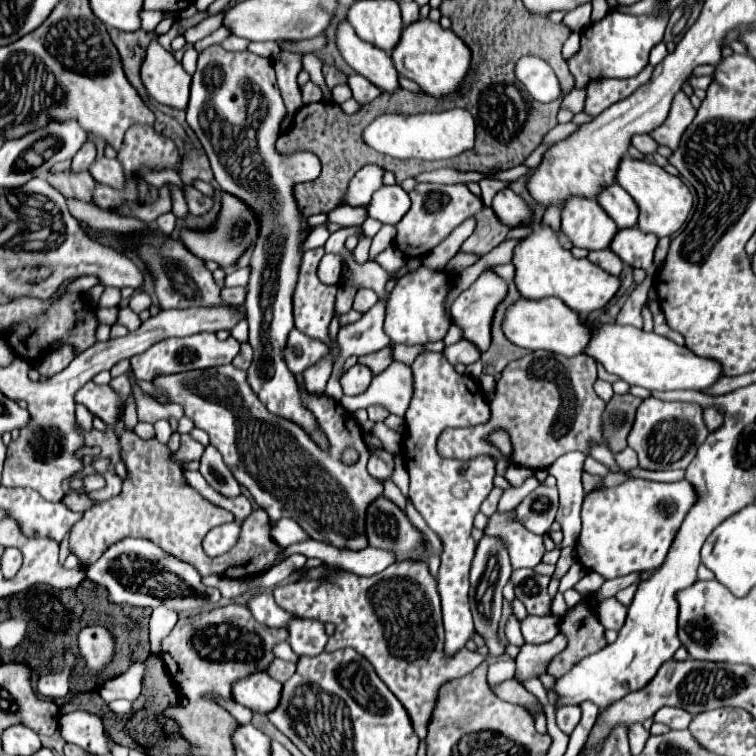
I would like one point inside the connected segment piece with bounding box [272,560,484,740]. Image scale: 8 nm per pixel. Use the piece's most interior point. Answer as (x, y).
(393, 618)

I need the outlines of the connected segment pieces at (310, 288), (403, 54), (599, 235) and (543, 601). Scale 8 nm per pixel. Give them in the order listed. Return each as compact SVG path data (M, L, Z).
M314 248L314 250L308 250L304 254L304 260L302 260L302 266L300 266L300 276L298 276L298 284L296 284L296 292L294 292L294 326L312 336L312 338L318 338L318 340L324 340L328 346L334 348L334 356L338 356L338 344L332 344L330 338L328 338L328 324L334 316L334 296L336 296L336 286L326 286L318 280L316 276L316 270L318 270L318 264L324 256L324 248Z
M420 18L402 28L400 42L392 50L390 58L400 76L414 80L424 92L436 98L446 96L448 92L454 92L460 86L462 76L466 76L468 72L470 60L466 44L452 30L444 30L438 22L432 22L428 18Z
M568 196L560 210L560 232L578 248L602 250L608 248L616 224L608 220L608 214L596 204L594 198Z
M522 568L512 572L510 580L516 586L516 596L524 602L528 614L532 616L550 616L552 614L552 598L548 594L548 576L540 576L530 568Z

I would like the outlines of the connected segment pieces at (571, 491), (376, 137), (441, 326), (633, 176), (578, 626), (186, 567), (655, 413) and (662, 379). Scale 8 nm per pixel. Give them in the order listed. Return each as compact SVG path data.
M579 451L568 452L556 460L548 472L556 476L558 490L560 490L560 508L556 520L562 524L564 540L560 548L574 546L580 534L580 508L584 500L582 488L582 468L586 455Z
M462 108L426 114L382 114L364 128L362 140L376 152L394 158L444 160L454 158L474 146L474 120L472 114Z
M420 266L416 272L402 276L386 306L386 320L384 332L390 336L394 344L426 344L442 340L450 328L450 318L446 312L446 296L452 290L452 272L446 270L432 270Z
M624 156L620 160L618 172L616 172L616 182L638 204L638 210L640 210L640 216L636 222L638 230L652 232L658 238L662 238L662 236L670 236L670 234L678 232L688 222L690 208L692 208L692 194L690 194L688 186L678 176L668 174L658 164L650 164L646 160L636 160L636 158Z
M588 596L570 614L562 618L560 630L568 636L568 646L564 652L554 656L552 662L548 664L546 672L550 676L560 678L584 656L602 650L602 648L596 648L596 636L604 634L604 628L596 620L596 612L594 612L596 604L598 604L596 596Z
M130 538L110 546L102 558L86 568L86 578L104 586L110 594L110 602L114 604L130 604L142 608L168 606L176 612L188 612L202 608L204 604L216 604L220 600L220 590L204 586L200 582L200 574L190 568L190 564L184 564L154 542L142 538Z
M648 398L636 410L634 426L628 436L628 446L638 454L640 468L674 470L686 468L690 464L706 436L708 430L704 428L702 420L702 406L690 402L664 402L658 398Z
M586 316L580 318L582 324L590 328L590 342L584 348L584 354L594 358L594 362L600 362L608 374L618 376L630 386L642 386L648 390L706 390L720 378L720 364L688 354L684 346L678 346L664 336L632 326L596 324Z

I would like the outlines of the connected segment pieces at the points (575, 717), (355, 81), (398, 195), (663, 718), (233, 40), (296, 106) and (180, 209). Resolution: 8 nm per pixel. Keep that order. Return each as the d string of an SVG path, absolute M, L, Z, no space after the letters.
M560 708L556 712L556 722L558 722L558 728L566 734L572 734L572 730L576 728L576 724L580 722L580 708Z
M354 74L348 78L348 86L352 88L352 94L354 94L354 100L360 102L360 104L366 104L368 100L374 100L376 96L382 94L382 90L378 86L374 86L370 80L366 80L364 76L360 74Z
M382 186L374 192L368 204L368 216L380 220L382 224L398 224L410 208L410 198L402 186Z
M660 708L656 714L654 714L654 722L662 722L666 724L668 728L674 728L674 730L682 730L682 728L688 728L690 722L692 722L692 714L682 710L682 708Z
M228 36L226 40L220 42L220 46L222 46L224 50L244 50L246 44L250 44L250 42L244 40L244 38L238 38L238 36Z
M280 52L278 58L272 62L278 78L278 88L282 92L286 110L290 114L296 114L302 108L302 94L300 86L296 82L298 72L302 70L302 54L294 52Z
M172 186L172 198L174 198L174 208L172 208L172 212L174 212L178 218L186 218L186 216L188 216L188 204L186 204L186 200L184 200L184 194L182 194L176 186Z

